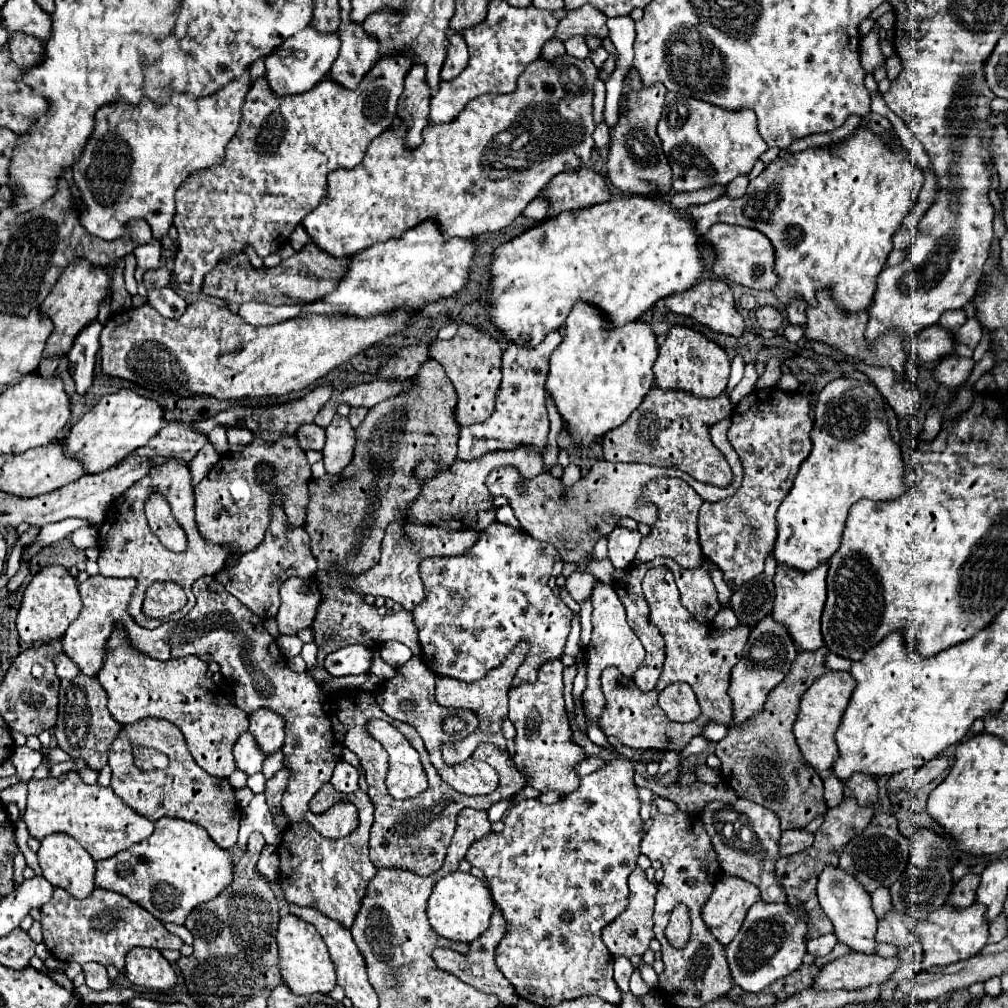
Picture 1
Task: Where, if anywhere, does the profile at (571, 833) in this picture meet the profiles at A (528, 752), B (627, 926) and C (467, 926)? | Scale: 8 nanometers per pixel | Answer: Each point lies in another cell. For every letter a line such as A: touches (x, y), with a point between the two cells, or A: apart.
A: touches (573, 790)
B: touches (617, 916)
C: touches (490, 892)

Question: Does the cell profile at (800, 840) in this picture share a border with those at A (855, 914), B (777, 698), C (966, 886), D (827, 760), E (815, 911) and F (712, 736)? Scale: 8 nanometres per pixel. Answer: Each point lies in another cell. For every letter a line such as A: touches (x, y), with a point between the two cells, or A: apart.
A: apart
B: touches (792, 829)
C: apart
D: apart
E: touches (802, 851)
F: apart

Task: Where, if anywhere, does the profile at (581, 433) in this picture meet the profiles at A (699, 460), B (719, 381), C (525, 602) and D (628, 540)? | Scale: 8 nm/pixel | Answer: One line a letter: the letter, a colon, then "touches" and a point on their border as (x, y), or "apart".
A: touches (629, 416)
B: touches (653, 367)
C: apart
D: apart

